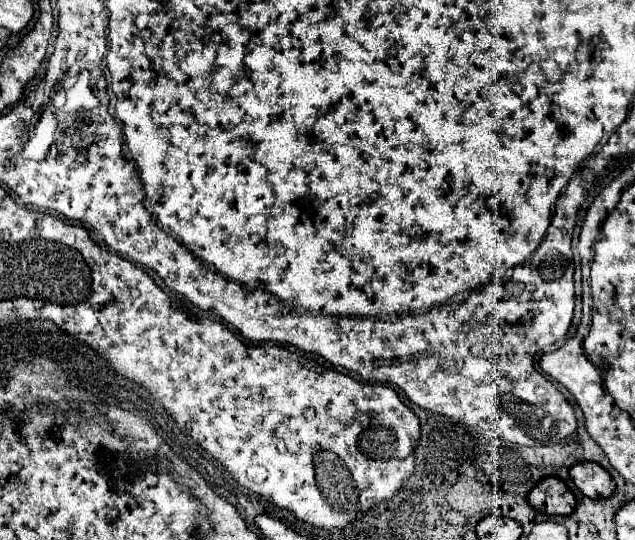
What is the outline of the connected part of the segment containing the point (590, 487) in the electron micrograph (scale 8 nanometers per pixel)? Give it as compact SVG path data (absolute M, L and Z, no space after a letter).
M577 462L569 474L575 486L589 498L609 498L615 492L611 474L595 462Z

